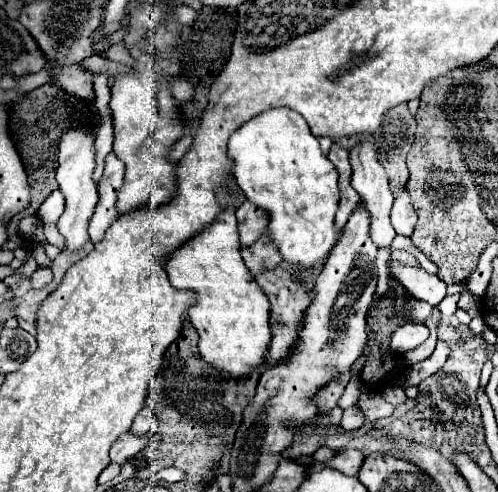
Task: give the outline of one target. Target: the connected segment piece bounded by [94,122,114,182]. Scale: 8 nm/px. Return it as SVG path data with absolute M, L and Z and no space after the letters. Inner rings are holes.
M104 122L100 124L98 132L96 132L96 170L94 170L94 180L98 182L100 176L102 176L102 170L104 170L104 164L106 164L106 156L112 152L112 142L114 142L114 136L112 136L112 124L110 122Z

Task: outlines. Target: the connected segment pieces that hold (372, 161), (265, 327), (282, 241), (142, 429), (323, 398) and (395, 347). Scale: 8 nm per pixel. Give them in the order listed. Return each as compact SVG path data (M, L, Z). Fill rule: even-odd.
M364 144L358 146L350 152L350 162L352 162L352 188L360 194L362 206L366 208L366 212L370 214L370 238L372 242L376 242L378 248L390 248L396 232L390 224L390 212L392 212L392 204L394 204L394 196L390 192L388 186L388 176L386 170L382 168L382 164L376 158L376 148L372 144Z
M228 208L218 214L216 222L202 230L202 234L194 236L188 244L184 244L180 250L172 254L166 262L166 272L174 288L180 290L196 290L198 302L190 308L188 318L192 326L198 330L200 342L198 350L206 364L224 370L230 374L230 378L244 378L252 370L262 370L266 366L266 354L268 346L272 342L272 330L270 330L270 302L262 294L256 280L246 270L242 256L240 256L240 242L238 242L238 230L236 230L236 218L234 208Z
M272 108L244 122L228 140L228 156L234 160L234 178L246 200L268 214L268 236L278 248L282 260L300 276L314 276L316 264L328 256L342 228L336 226L336 210L340 200L338 174L332 162L320 152L318 140L312 136L306 120L290 108Z
M146 404L140 414L134 418L134 424L132 424L132 434L154 434L158 428L158 422L154 418L154 412L152 412L152 406Z
M340 376L340 378L332 380L330 384L326 384L320 390L320 394L316 396L316 404L318 404L320 412L328 412L328 410L332 410L336 406L336 402L342 396L346 384L348 384L348 376Z
M406 323L399 326L391 337L390 349L398 355L421 345L429 337L429 329L425 324Z

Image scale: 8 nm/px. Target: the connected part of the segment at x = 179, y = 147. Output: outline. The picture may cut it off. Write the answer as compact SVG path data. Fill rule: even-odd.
M182 136L170 150L168 150L168 160L178 160L178 158L182 158L184 154L186 154L186 150L190 148L190 144L192 144L192 136Z

